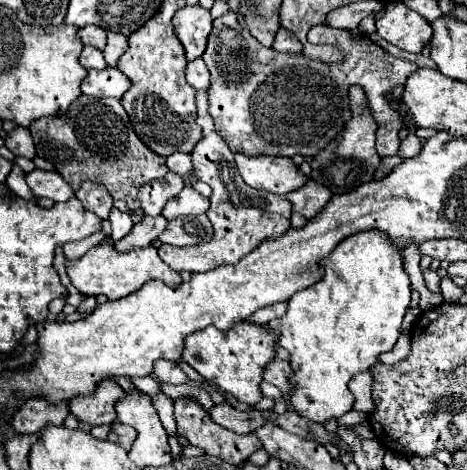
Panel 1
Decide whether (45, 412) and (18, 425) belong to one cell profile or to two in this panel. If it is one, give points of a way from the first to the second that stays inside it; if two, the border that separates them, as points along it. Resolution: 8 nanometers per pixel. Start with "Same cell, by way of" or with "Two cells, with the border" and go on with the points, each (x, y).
Same cell, by way of (26, 429), (18, 426)

